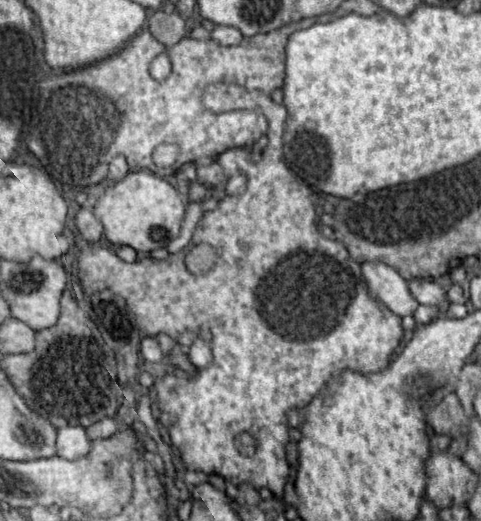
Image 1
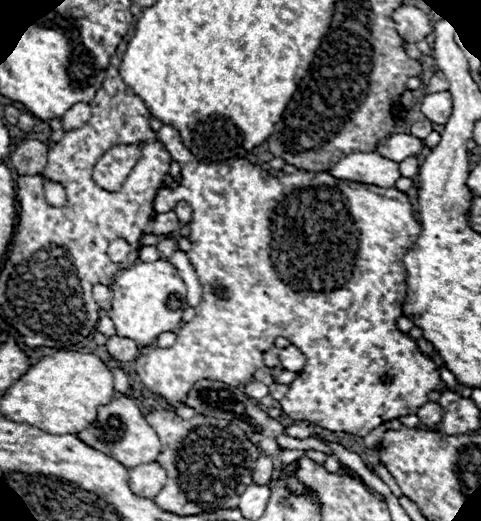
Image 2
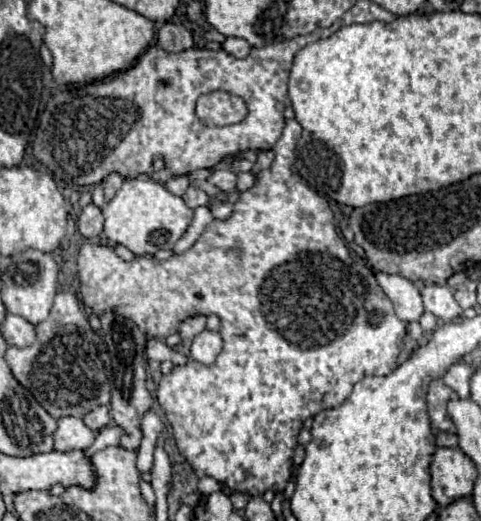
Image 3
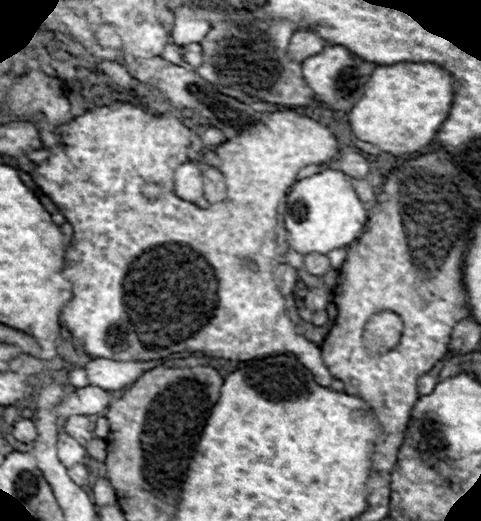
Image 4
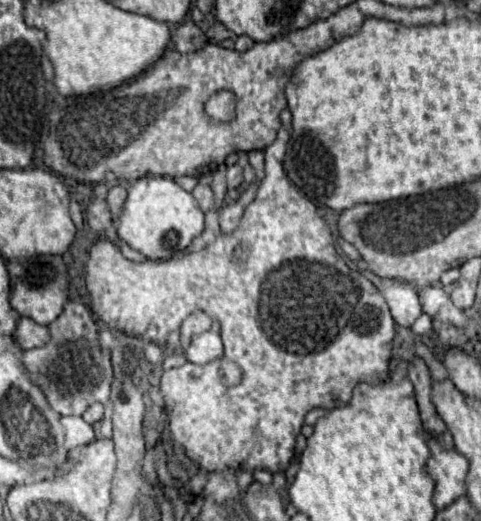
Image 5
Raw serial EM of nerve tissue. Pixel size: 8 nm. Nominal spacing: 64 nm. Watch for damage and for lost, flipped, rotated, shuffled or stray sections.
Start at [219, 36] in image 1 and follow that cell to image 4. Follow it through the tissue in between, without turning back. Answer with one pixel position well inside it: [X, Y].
[426, 383]

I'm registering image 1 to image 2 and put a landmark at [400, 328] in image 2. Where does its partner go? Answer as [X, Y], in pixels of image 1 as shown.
[291, 417]

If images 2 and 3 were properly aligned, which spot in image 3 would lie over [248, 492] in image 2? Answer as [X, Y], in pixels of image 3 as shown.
[70, 422]

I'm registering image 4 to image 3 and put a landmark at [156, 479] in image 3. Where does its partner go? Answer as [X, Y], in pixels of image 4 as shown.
[111, 66]

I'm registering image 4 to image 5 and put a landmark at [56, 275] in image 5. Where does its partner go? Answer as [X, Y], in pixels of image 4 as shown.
[335, 98]

